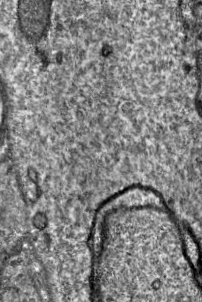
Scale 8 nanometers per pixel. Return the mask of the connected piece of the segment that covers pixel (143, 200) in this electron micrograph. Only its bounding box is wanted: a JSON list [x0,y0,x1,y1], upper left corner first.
[93,186,164,237]

